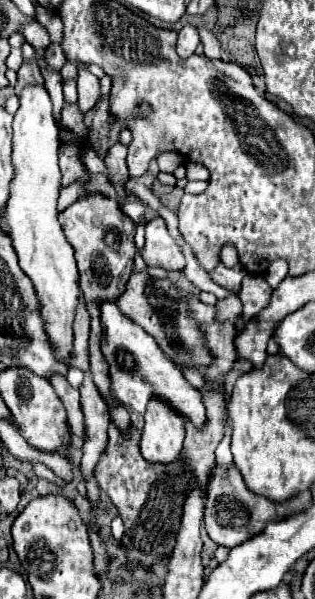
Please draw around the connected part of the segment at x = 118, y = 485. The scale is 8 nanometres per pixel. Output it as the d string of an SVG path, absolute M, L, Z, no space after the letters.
M206 384L204 388L200 388L202 402L206 406L204 430L198 430L186 420L186 440L182 456L180 460L174 460L170 464L146 462L142 458L140 454L142 430L138 430L134 424L130 424L128 436L124 436L118 430L118 426L110 422L108 446L106 454L96 466L96 478L100 482L100 488L112 498L114 506L118 508L118 514L124 520L126 532L122 536L120 548L126 554L128 570L144 568L146 572L150 572L156 560L168 560L174 550L174 538L178 534L182 506L188 490L192 488L192 484L196 484L202 490L202 496L206 496L210 470L216 466L214 450L224 438L224 430L228 424L224 392L226 392L224 384Z

